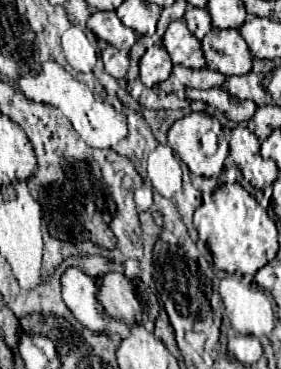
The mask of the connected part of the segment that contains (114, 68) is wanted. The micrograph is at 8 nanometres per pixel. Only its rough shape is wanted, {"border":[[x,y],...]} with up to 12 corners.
{"border":[[107,45],[101,53],[105,71],[123,79],[129,53]]}

